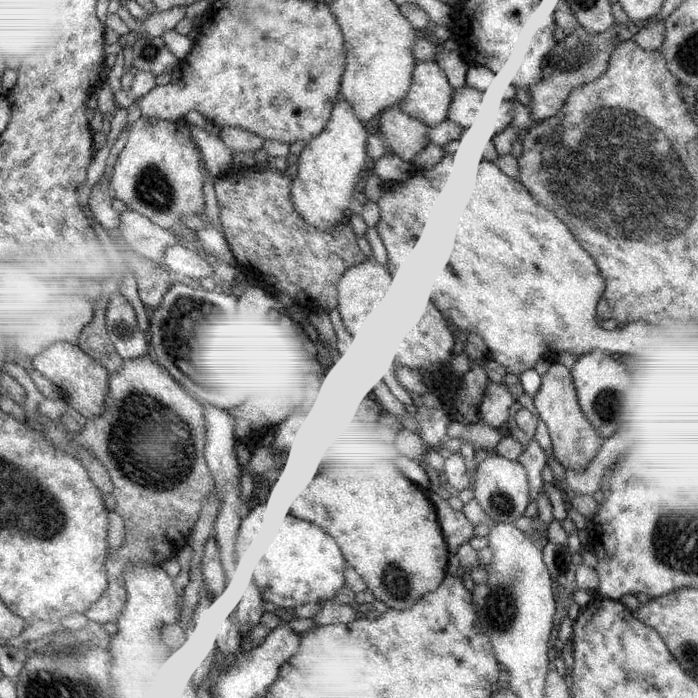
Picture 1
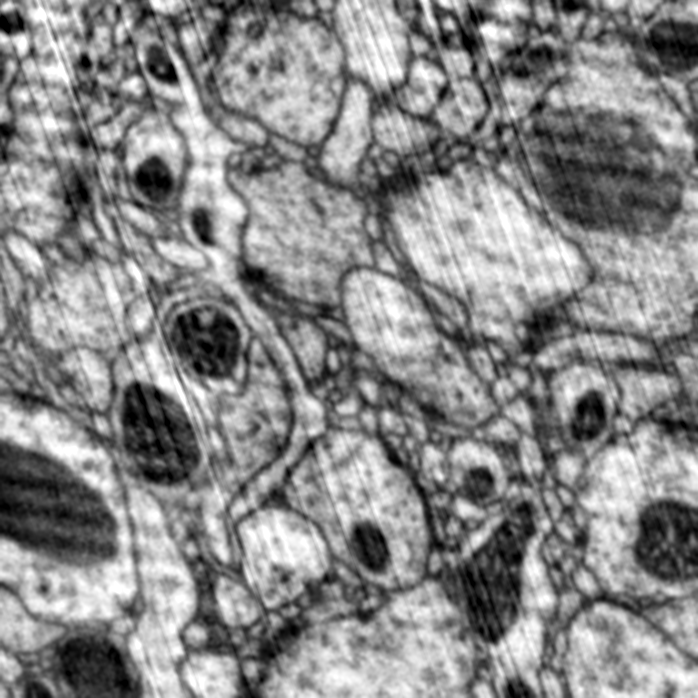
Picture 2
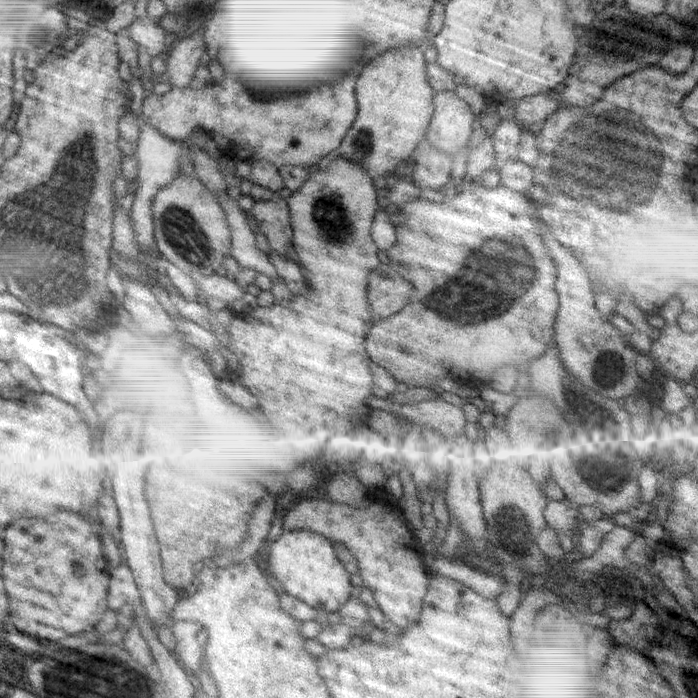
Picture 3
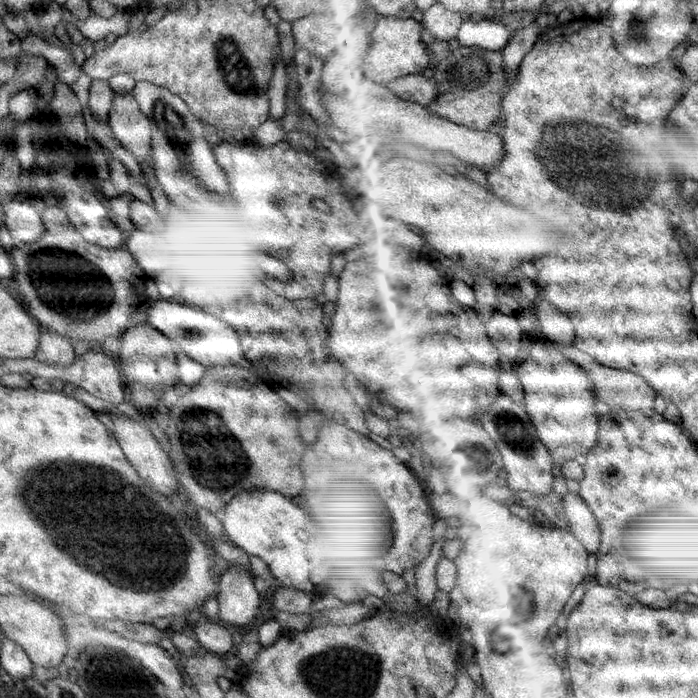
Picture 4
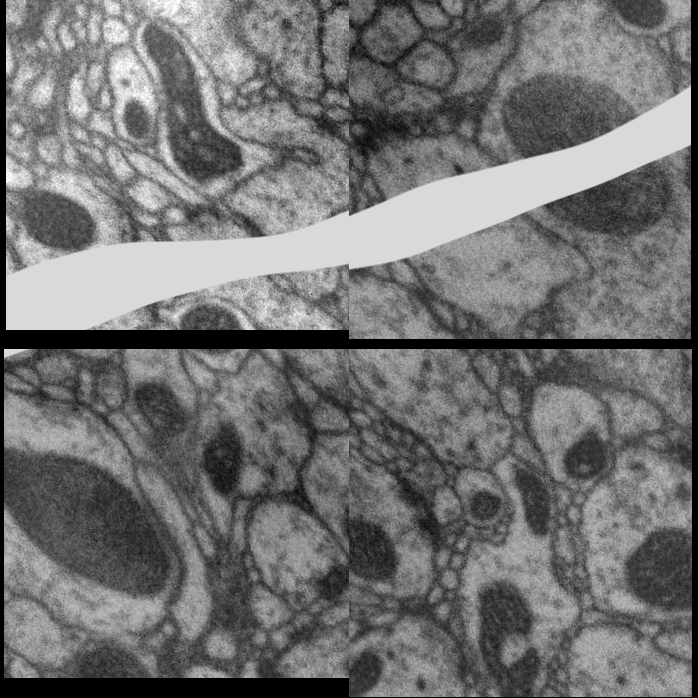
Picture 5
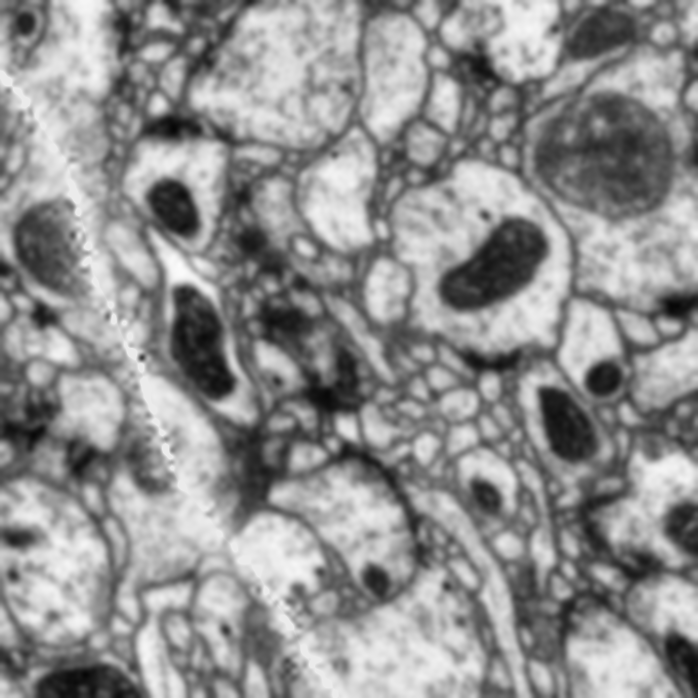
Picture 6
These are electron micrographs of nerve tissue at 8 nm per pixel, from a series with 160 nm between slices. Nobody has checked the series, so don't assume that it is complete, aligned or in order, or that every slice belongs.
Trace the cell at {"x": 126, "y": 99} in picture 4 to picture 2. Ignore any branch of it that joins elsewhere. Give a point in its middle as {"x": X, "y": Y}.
{"x": 156, "y": 158}

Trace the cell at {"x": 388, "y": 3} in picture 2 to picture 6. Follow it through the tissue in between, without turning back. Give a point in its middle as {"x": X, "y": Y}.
{"x": 397, "y": 77}

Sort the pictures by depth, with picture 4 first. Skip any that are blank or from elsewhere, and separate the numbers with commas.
4, 5, 2, 1, 6, 3

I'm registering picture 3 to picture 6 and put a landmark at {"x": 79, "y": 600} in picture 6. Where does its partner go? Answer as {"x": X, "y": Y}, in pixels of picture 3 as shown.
{"x": 86, "y": 589}

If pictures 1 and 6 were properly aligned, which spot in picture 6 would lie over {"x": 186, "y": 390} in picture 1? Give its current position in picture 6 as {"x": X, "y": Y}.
{"x": 187, "y": 385}

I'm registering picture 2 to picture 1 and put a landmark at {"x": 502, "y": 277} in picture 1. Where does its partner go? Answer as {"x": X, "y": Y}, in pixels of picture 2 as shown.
{"x": 484, "y": 267}

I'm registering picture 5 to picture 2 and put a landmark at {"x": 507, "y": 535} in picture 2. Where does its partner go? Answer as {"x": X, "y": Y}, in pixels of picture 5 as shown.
{"x": 510, "y": 560}

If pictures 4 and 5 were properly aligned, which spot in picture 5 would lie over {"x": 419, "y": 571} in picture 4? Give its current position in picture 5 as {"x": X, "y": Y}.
{"x": 418, "y": 584}

